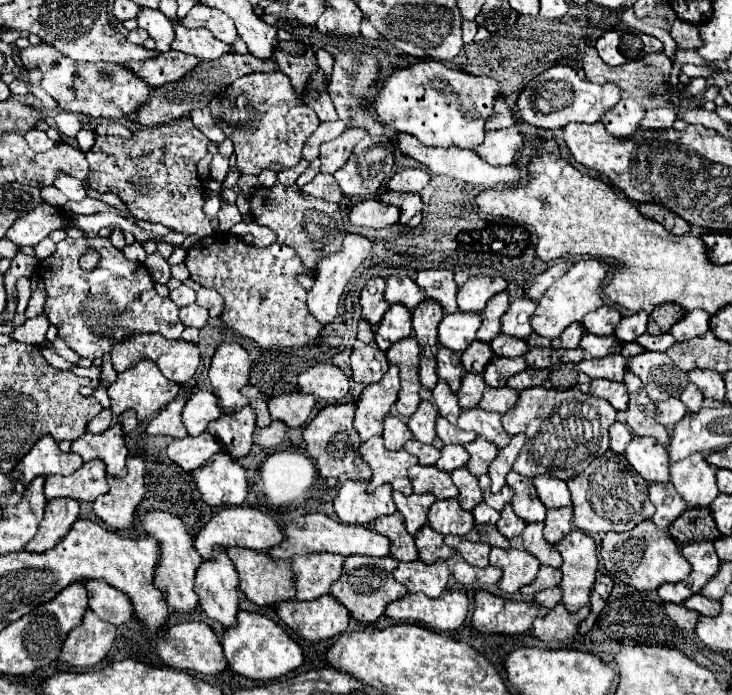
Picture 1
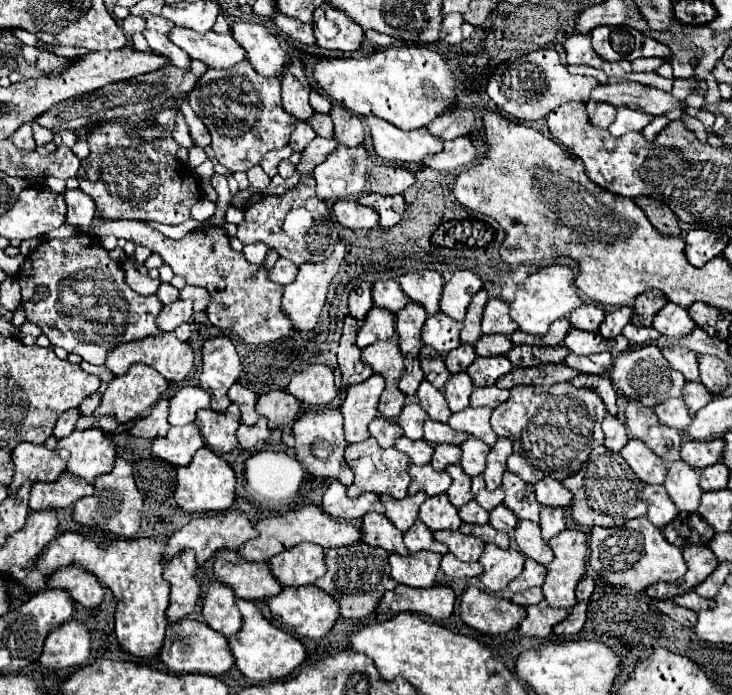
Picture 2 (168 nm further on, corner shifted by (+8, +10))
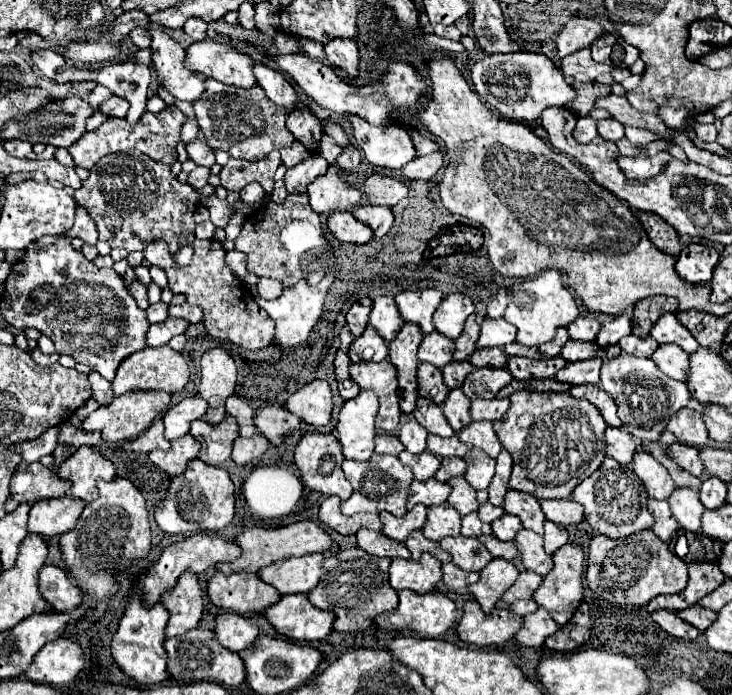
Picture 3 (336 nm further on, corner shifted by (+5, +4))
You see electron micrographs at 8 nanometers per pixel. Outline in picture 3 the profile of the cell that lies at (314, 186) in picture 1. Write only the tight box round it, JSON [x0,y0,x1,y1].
[207,194,231,228]

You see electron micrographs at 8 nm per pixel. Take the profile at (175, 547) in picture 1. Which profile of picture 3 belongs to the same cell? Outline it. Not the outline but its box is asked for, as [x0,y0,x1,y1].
[161,572,203,636]

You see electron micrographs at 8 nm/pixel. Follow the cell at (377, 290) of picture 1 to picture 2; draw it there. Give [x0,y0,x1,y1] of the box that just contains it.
[348,282,374,320]

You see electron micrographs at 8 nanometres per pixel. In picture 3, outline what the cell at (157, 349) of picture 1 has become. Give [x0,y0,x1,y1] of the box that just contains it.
[113,346,189,396]

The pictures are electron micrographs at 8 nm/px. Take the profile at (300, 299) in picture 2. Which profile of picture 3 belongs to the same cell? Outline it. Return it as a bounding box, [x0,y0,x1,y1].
[257,276,335,348]

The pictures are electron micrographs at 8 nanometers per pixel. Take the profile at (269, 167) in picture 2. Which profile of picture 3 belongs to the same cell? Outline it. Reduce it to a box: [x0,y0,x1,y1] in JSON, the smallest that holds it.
[219,150,281,194]

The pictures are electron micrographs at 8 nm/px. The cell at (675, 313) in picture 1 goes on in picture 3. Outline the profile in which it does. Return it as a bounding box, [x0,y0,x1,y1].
[633,296,679,338]

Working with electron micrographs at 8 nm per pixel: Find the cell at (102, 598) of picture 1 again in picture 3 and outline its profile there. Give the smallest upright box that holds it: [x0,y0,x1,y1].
[39,564,83,612]

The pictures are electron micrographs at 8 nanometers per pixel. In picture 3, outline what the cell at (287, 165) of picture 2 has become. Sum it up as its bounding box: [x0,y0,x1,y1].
[269,164,287,204]

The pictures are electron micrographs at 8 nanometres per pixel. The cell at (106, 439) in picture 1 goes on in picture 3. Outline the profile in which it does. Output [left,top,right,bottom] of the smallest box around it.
[57,448,115,502]

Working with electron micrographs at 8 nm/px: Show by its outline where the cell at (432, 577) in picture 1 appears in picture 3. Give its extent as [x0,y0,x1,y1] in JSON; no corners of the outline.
[389,554,441,594]

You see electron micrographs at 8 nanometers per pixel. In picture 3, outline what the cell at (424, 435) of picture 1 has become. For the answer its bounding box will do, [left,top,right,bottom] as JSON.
[399,420,427,454]

